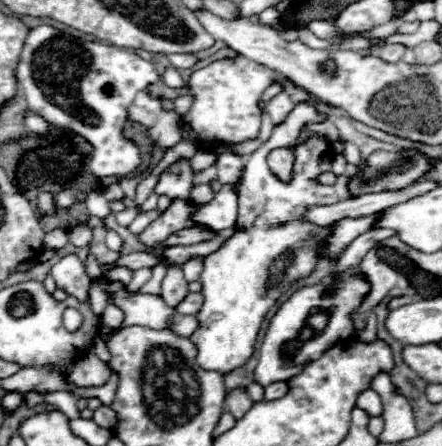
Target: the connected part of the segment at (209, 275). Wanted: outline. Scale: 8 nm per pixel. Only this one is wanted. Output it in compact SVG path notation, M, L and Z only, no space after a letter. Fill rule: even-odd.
M297 102L293 112L273 128L269 140L247 160L245 172L237 182L239 214L235 232L219 250L205 256L201 272L205 300L197 314L199 328L191 334L191 342L199 350L199 366L205 370L225 374L249 360L257 332L269 308L297 280L307 278L321 260L321 256L317 256L317 240L325 236L325 228L329 226L311 224L303 220L303 214L307 214L311 206L335 204L351 198L349 186L321 186L317 182L319 174L331 170L331 144L319 134L309 136L299 144L301 128L323 120L325 114L313 102ZM275 148L289 148L295 154L293 174L287 182L281 182L267 164L267 156Z

